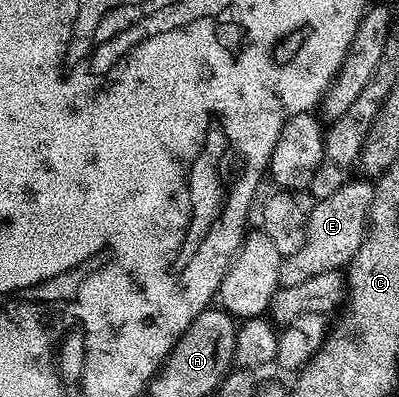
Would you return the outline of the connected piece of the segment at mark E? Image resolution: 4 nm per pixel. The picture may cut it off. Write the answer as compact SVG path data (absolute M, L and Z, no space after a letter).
M349 180L348 184L338 191L334 191L334 195L316 201L313 204L313 209L309 208L307 210L308 226L304 229L306 231L306 243L302 243L302 247L298 247L298 251L294 251L294 255L283 258L279 262L278 281L280 285L302 283L305 279L311 279L314 275L322 275L322 271L343 270L351 261L358 251L358 247L364 242L364 234L368 227L368 211L372 202L372 185L367 180L359 180Z

